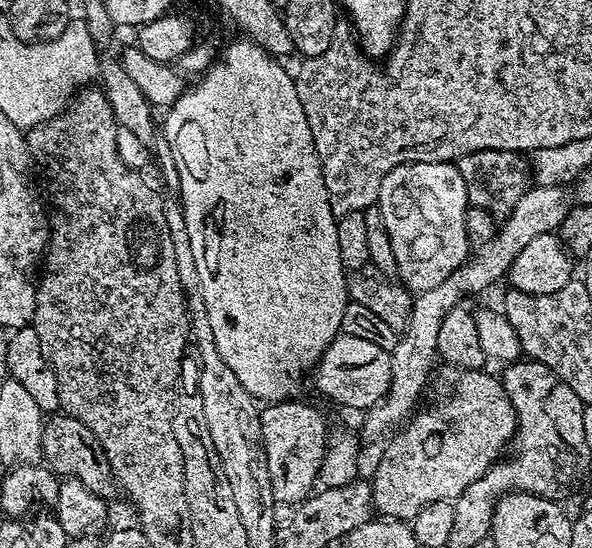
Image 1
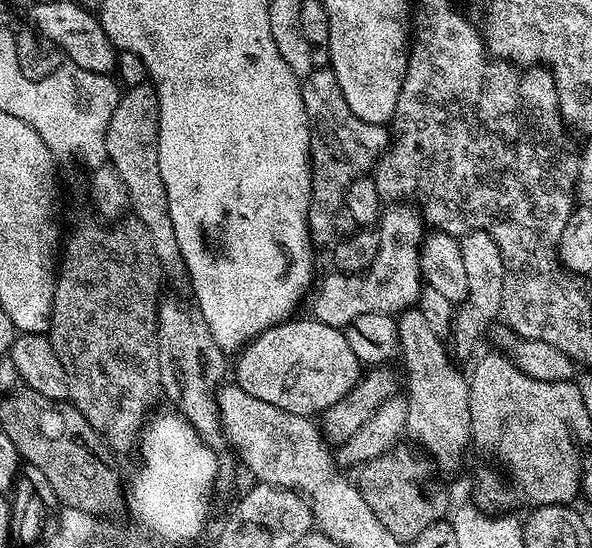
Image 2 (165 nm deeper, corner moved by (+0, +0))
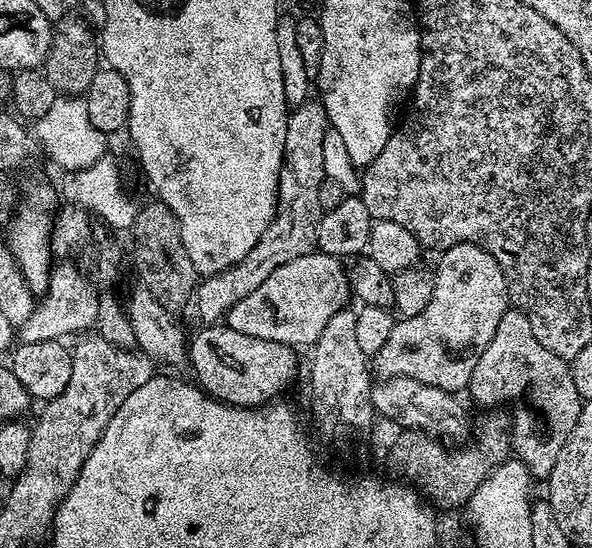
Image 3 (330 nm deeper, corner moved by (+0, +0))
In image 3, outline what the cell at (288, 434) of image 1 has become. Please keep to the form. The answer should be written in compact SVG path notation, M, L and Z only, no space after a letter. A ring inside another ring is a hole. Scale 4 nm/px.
M449 243L447 247L439 253L440 261L434 267L433 294L425 309L413 317L397 319L382 350L371 357L370 368L377 377L405 376L453 394L459 393L459 388L460 391L467 389L470 374L474 374L478 358L482 358L482 350L490 346L490 338L494 338L494 330L498 330L498 321L509 310L508 283L502 266L498 266L496 259L480 245Z

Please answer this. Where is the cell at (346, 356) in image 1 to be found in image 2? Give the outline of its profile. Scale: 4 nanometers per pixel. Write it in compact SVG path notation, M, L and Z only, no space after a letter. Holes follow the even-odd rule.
M290 318L270 327L237 353L235 383L248 394L287 413L313 417L345 397L362 375L362 365L341 329L311 318Z

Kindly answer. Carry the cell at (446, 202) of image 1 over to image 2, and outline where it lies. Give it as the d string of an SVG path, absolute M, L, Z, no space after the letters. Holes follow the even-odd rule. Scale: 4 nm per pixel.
M392 206L383 213L378 221L378 250L372 263L363 275L347 272L329 271L324 281L311 289L311 319L326 323L341 330L358 314L399 314L417 303L422 289L420 264L417 250L422 236L412 232L412 212L404 206Z

